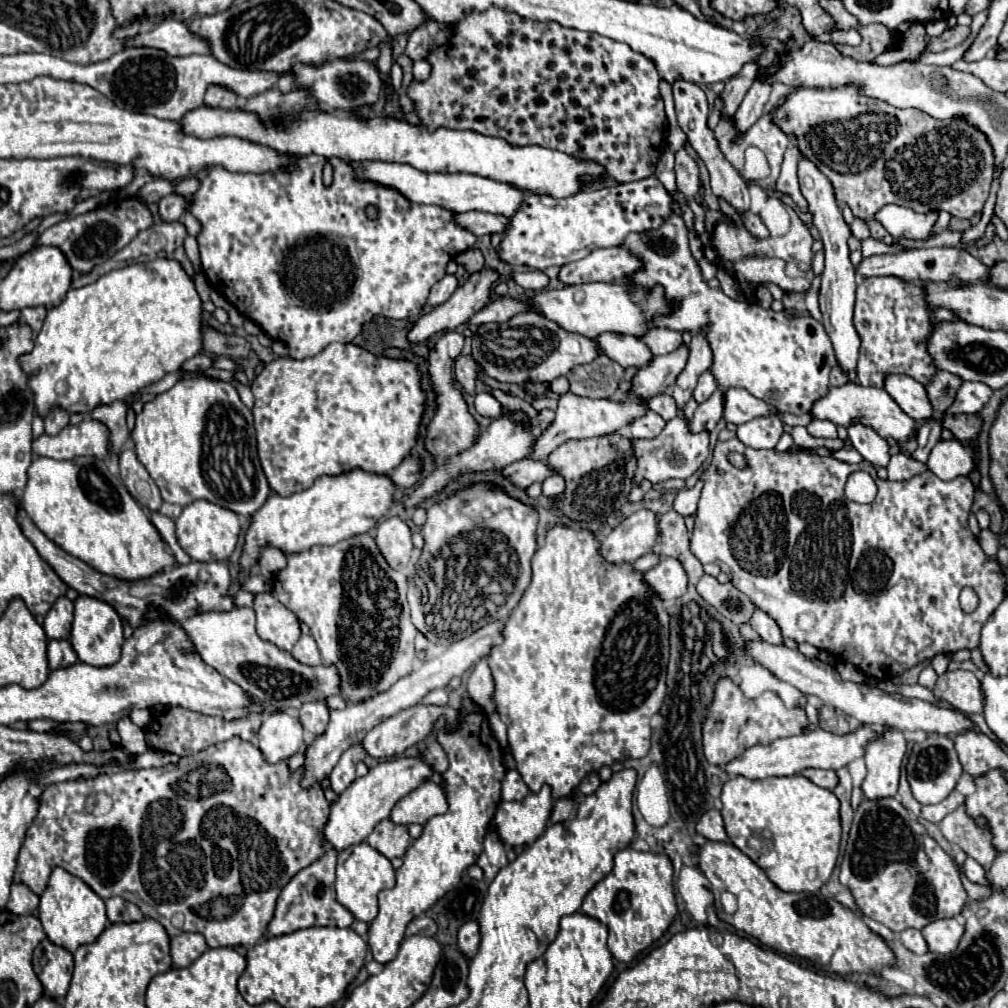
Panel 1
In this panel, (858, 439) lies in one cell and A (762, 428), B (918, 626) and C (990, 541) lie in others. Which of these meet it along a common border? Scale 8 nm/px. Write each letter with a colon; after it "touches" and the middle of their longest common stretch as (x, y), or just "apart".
A: apart
B: touches (870, 463)
C: apart

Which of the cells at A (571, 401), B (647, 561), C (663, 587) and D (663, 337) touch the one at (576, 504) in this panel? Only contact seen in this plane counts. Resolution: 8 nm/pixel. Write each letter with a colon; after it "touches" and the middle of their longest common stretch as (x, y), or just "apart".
A: touches (587, 438)
B: apart
C: apart
D: apart

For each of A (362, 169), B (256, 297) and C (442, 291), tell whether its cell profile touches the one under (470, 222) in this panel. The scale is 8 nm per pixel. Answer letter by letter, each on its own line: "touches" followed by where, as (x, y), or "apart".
A: touches (484, 211)
B: touches (464, 227)
C: apart

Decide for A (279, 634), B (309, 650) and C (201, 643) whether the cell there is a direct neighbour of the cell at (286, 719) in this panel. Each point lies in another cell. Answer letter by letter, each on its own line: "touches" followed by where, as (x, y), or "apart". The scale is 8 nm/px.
A: apart
B: apart
C: touches (284, 709)

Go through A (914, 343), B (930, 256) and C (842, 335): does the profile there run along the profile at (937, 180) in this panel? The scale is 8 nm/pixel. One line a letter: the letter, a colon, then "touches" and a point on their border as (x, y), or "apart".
A: apart
B: apart
C: touches (824, 175)

